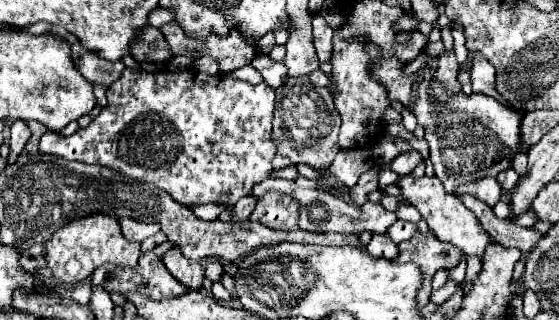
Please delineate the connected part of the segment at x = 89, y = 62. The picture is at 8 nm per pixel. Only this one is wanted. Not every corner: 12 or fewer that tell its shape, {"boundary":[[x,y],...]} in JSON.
{"boundary":[[72,36],[72,62],[96,86],[120,78],[124,62],[108,64]]}

